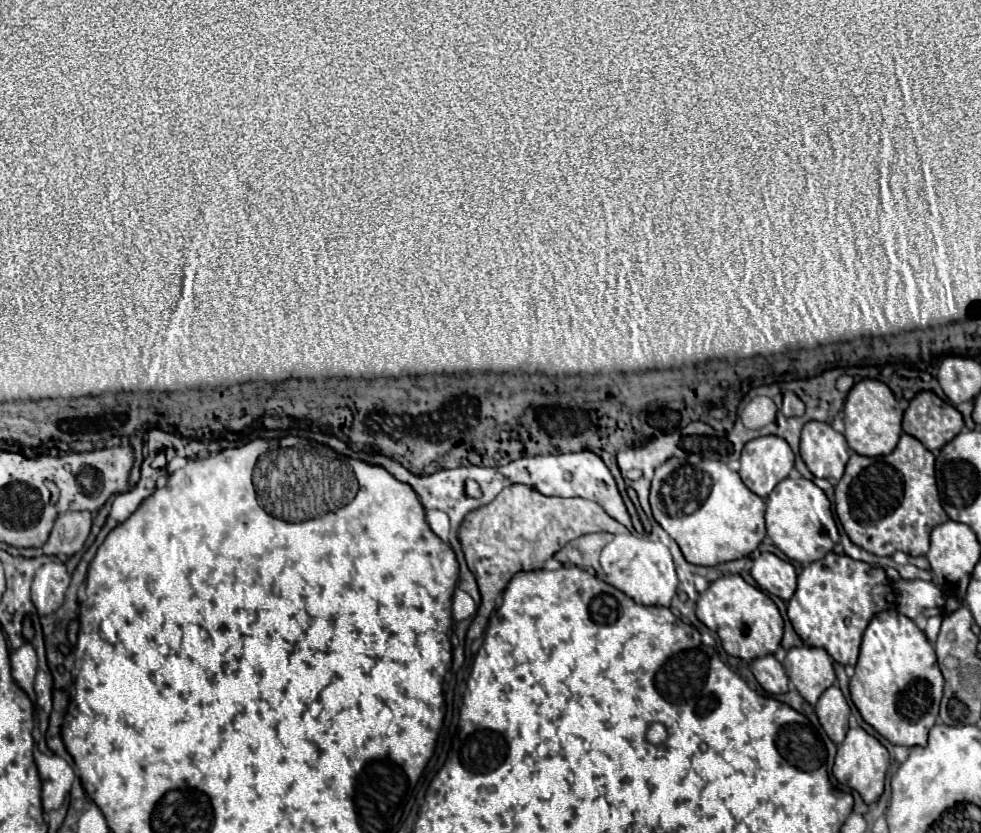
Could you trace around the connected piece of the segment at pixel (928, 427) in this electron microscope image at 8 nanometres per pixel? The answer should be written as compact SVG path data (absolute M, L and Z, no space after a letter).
M920 392L904 412L904 432L920 440L930 452L938 452L964 428L962 414L934 392Z

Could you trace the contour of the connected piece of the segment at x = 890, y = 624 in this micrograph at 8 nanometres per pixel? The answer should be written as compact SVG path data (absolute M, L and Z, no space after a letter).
M898 610L876 614L864 632L860 658L856 662L856 674L850 678L850 696L864 722L868 722L880 736L884 736L894 746L908 746L908 748L926 746L928 732L938 718L942 688L944 688L944 678L940 674L934 648L926 640L924 632L920 632L918 626L910 618L902 616Z

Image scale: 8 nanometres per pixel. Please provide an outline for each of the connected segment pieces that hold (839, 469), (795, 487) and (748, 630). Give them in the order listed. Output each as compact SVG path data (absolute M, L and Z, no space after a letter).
M808 422L802 428L800 454L816 478L838 482L844 474L850 450L846 438L824 422Z
M806 478L782 480L766 500L766 530L778 550L790 560L810 564L824 558L840 542L832 506L826 494Z
M724 574L716 582L712 582L708 590L702 592L698 598L696 616L708 628L716 628L716 634L720 636L722 646L730 656L738 656L746 662L776 654L782 644L784 620L778 612L778 606L768 594L746 584L740 576Z

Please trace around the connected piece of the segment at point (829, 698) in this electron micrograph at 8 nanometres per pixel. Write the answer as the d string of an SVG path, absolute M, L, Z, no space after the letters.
M832 686L824 692L824 696L820 696L818 704L816 704L816 714L818 720L824 728L824 732L828 734L828 738L838 746L842 744L846 732L848 732L848 714L850 708L846 704L844 694L840 692L838 686Z

